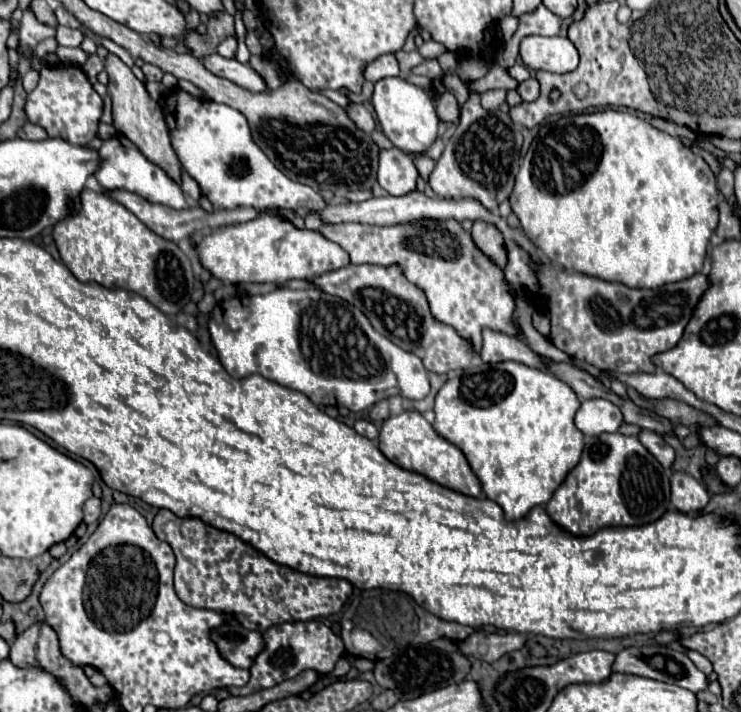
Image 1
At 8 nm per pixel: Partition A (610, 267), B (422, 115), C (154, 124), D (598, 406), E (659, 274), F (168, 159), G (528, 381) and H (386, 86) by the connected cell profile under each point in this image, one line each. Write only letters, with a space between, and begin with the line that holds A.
A E
B H
C F
D
G

